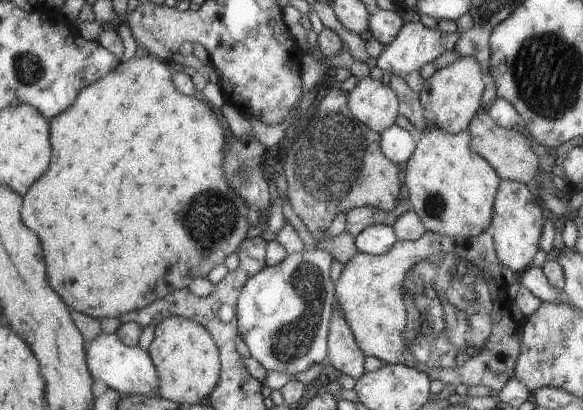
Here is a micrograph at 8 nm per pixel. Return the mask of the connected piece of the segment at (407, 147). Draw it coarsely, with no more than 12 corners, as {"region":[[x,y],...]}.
{"region":[[397,125],[379,132],[380,150],[397,165],[406,162],[417,136]]}

